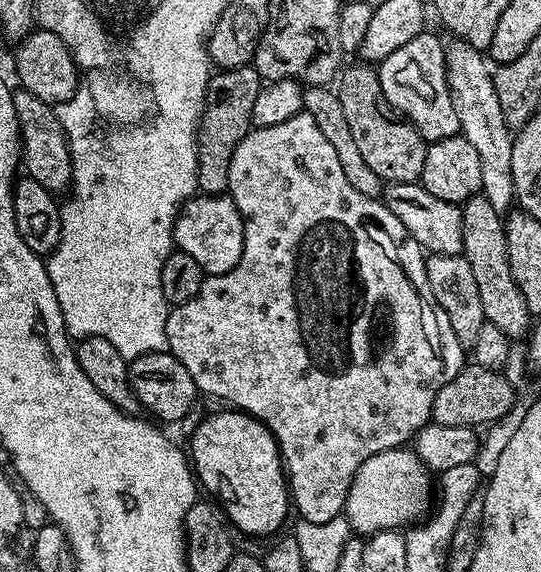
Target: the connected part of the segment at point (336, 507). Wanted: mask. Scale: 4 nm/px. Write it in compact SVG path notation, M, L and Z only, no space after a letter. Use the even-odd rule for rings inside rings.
M304 112L292 116L290 120L284 120L281 124L272 124L270 128L257 126L248 130L246 136L241 140L241 144L237 144L237 148L233 152L233 160L229 160L227 194L238 201L239 212L243 217L241 260L229 272L204 277L201 292L197 292L197 296L193 296L193 300L174 307L168 313L167 323L165 324L167 350L174 358L181 360L181 364L185 364L185 369L189 371L189 376L193 376L193 384L199 389L200 395L206 396L208 394L211 398L220 398L223 401L220 403L230 404L234 409L241 410L245 414L252 414L258 422L262 422L266 426L267 431L275 437L275 441L279 444L279 456L283 459L287 489L290 501L293 503L294 513L296 510L299 513L298 517L304 522L325 524L325 520L333 520L346 511L347 497L349 496L349 488L353 484L353 476L357 476L357 468L361 468L361 464L365 464L365 460L369 460L371 456L377 456L377 452L400 449L404 444L410 443L414 439L415 434L422 426L426 426L428 422L432 421L433 400L437 396L437 392L441 392L441 388L445 388L445 384L449 384L449 380L453 380L453 376L457 376L459 371L463 369L465 348L457 340L457 336L453 336L453 328L449 328L449 316L445 316L441 304L437 304L437 300L433 296L433 288L429 288L427 258L423 247L417 244L417 240L413 240L407 235L407 229L403 227L401 220L397 220L397 216L393 216L393 212L389 212L389 208L383 205L379 198L361 196L361 192L357 192L357 188L353 188L353 184L349 184L349 180L345 180L345 172L341 169L341 160L337 160L337 152L333 149L333 144L329 144L329 140L325 140L325 132L321 132L321 128L317 128L311 114Z

